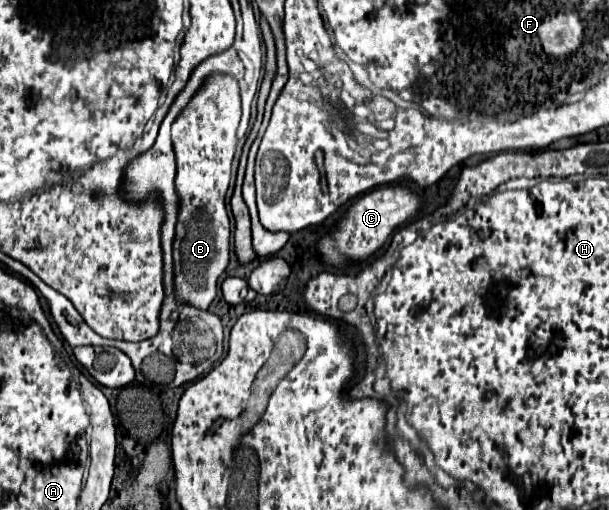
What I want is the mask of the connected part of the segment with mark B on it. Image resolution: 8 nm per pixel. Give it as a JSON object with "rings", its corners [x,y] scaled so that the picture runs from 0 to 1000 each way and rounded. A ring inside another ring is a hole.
{"rings":[[[376,145],[343,149],[327,173],[327,180],[314,192],[307,212],[291,227],[281,247],[281,278],[291,314],[291,345],[287,345],[287,376],[294,392],[294,420],[287,443],[284,471],[284,553],[287,553],[287,584],[297,596],[320,600],[327,608],[340,608],[356,576],[356,545],[366,537],[378,512],[376,424],[369,412],[369,380],[379,349],[379,314],[389,286],[389,247],[396,231],[396,188],[392,165]]]}

